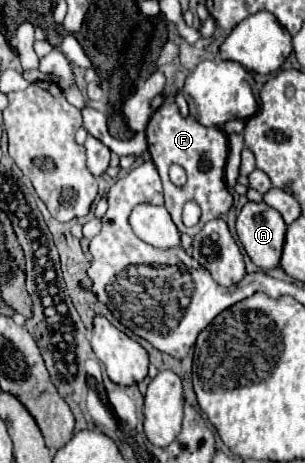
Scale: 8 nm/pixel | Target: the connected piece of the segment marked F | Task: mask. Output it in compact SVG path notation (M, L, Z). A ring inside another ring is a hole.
M170 94L170 96L166 96L164 104L152 114L152 118L146 126L146 138L148 138L148 152L160 172L160 178L164 184L166 208L180 232L196 236L206 222L210 222L212 218L224 216L232 208L234 198L230 194L230 188L224 182L224 166L226 166L226 158L228 158L228 136L224 134L224 130L220 126L200 126L200 122L196 122L196 118L192 118L192 116L184 118L174 102L174 94ZM170 164L180 164L186 170L188 180L184 186L174 186L168 180ZM188 200L198 202L198 206L202 208L202 220L194 228L186 228L182 224L182 206Z

